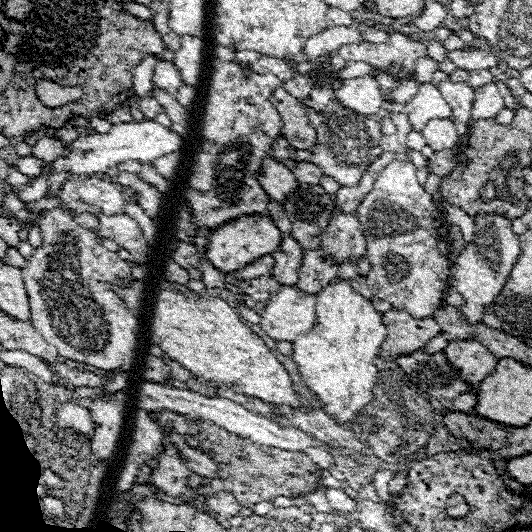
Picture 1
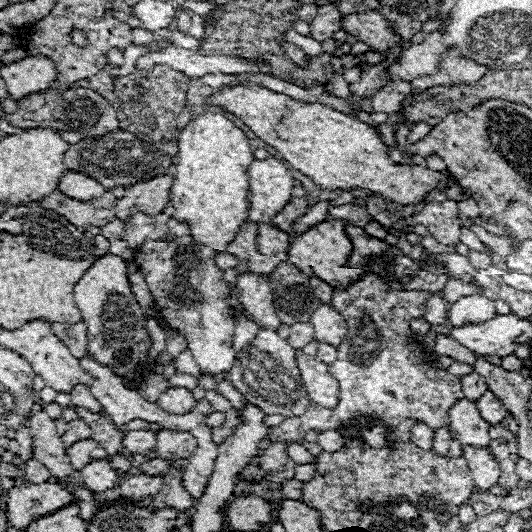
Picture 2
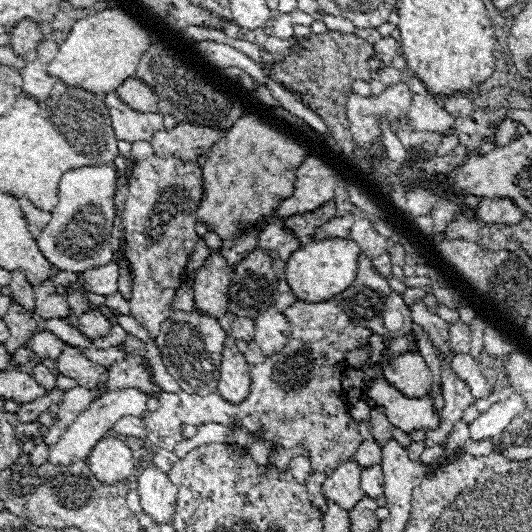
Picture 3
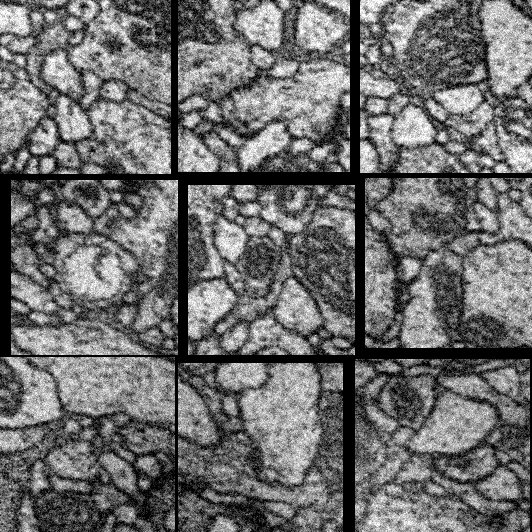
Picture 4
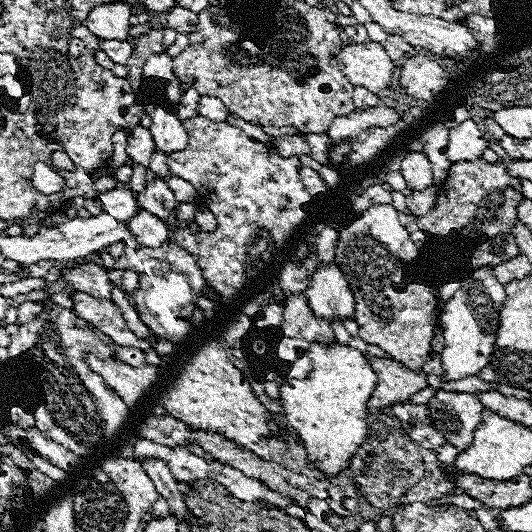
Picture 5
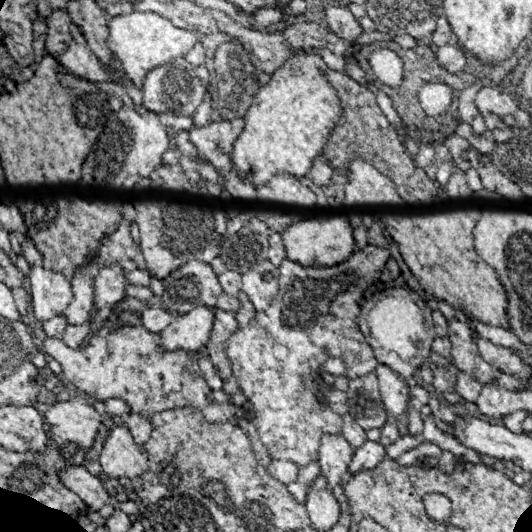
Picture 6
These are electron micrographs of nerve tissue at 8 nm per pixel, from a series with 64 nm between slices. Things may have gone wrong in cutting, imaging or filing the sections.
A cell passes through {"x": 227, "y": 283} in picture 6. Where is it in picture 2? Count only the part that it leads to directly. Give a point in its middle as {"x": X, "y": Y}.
{"x": 301, "y": 333}

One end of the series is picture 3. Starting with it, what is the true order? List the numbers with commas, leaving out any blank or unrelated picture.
3, 2, 1, 5, 4, 6

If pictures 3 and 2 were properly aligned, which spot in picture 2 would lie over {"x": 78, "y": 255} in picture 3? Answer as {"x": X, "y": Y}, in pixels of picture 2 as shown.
{"x": 124, "y": 351}

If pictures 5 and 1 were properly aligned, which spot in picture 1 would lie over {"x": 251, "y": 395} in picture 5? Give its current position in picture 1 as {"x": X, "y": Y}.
{"x": 264, "y": 360}

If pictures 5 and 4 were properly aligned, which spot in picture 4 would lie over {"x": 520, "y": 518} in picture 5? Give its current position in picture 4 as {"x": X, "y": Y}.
{"x": 484, "y": 485}

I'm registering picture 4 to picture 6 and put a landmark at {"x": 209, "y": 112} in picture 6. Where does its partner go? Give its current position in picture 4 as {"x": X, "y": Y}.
{"x": 364, "y": 401}

